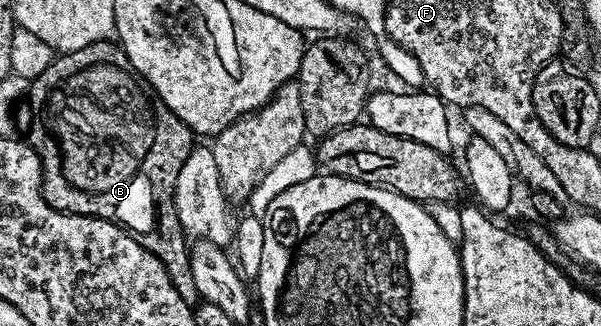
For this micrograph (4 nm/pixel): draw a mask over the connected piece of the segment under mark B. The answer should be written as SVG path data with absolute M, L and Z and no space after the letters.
M95 40L91 46L83 46L83 50L58 55L51 62L51 66L47 66L47 70L43 70L43 74L39 74L32 80L28 95L33 96L33 104L37 109L33 112L33 129L30 130L29 136L27 135L27 140L36 150L38 158L41 159L41 194L45 201L60 212L71 212L74 216L98 216L101 220L111 220L114 224L120 224L122 228L136 237L139 246L143 246L149 252L160 254L162 266L167 270L175 290L179 290L179 298L183 298L183 302L187 302L190 306L196 305L199 297L195 286L195 277L191 275L191 258L186 251L187 244L181 240L168 240L165 237L168 232L178 231L179 228L173 195L179 170L182 169L188 155L195 147L193 131L156 94L151 95L149 83L133 69L124 51L116 43L108 40Z

